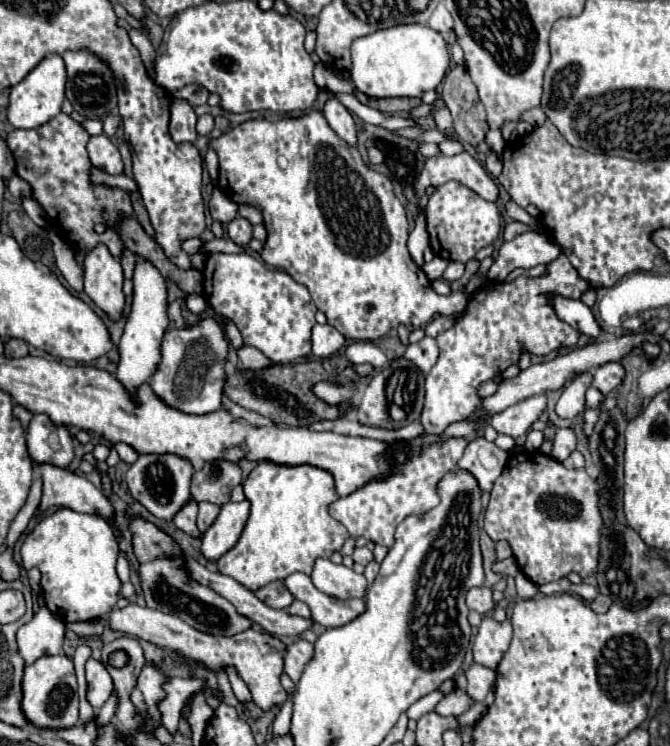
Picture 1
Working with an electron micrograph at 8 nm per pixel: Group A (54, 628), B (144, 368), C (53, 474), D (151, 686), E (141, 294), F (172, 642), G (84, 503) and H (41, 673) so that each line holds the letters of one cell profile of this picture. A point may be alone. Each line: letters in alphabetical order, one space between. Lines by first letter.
A
B E
C G
D
F
H

